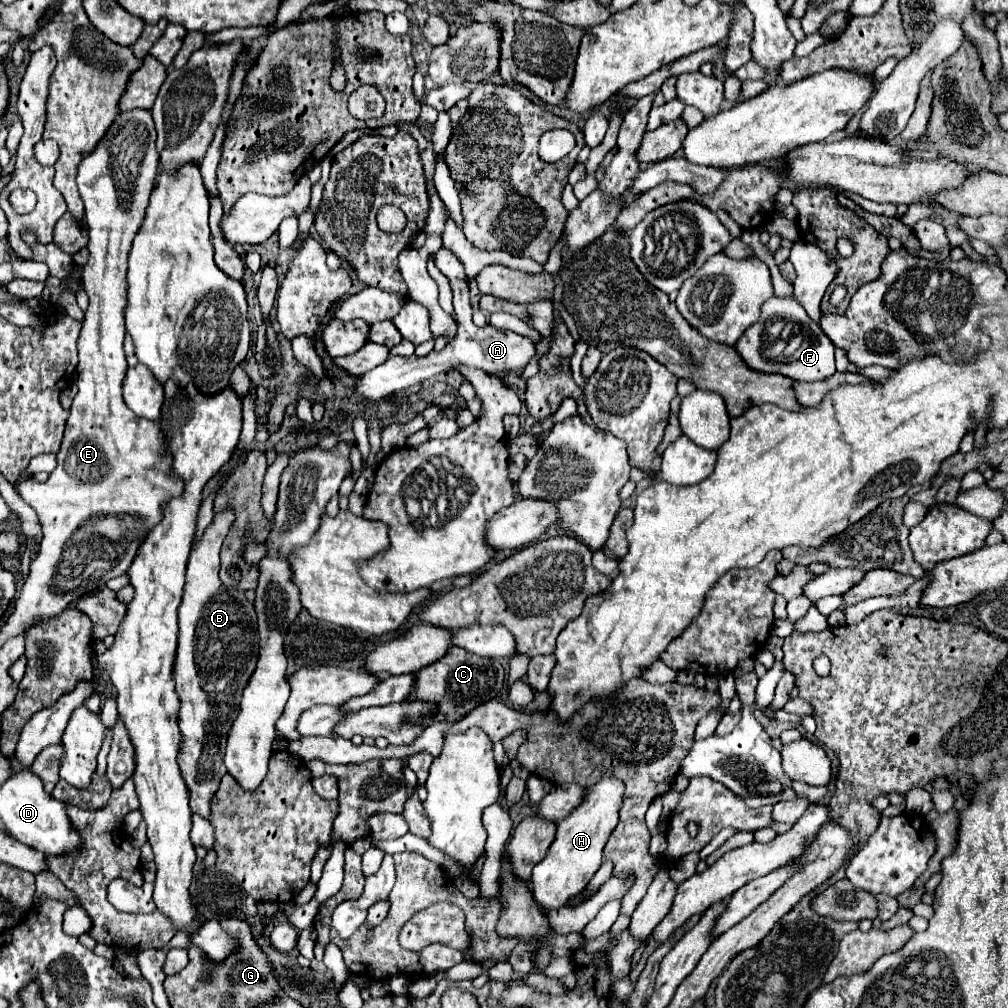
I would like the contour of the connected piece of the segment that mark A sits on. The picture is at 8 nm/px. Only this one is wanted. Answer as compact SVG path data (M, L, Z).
M440 248L436 252L436 266L442 274L446 274L450 278L450 286L454 292L454 312L456 312L456 322L458 322L458 334L456 338L444 346L444 350L432 350L428 356L390 356L384 364L372 368L370 372L366 372L360 382L356 392L362 394L368 402L374 402L382 396L394 394L398 390L406 390L410 386L420 384L422 380L428 378L436 378L456 366L468 366L468 368L480 368L488 374L502 374L508 370L524 370L532 358L538 358L538 346L534 340L520 336L512 330L498 330L498 328L478 328L472 322L472 308L470 308L470 300L468 300L468 284L466 284L466 274L464 268L460 264L460 260L446 248Z

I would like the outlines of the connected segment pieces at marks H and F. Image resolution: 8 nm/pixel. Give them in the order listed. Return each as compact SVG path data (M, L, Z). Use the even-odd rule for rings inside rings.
M606 774L596 786L590 786L582 804L564 820L558 822L556 840L552 842L544 860L540 860L532 870L532 896L536 904L544 910L556 910L568 904L570 898L578 896L596 870L602 864L602 850L608 842L612 828L618 824L618 810L622 804L622 784L620 780Z
M796 302L796 334L792 334L790 340L782 340L782 336L774 338L766 330L766 314L756 324L752 324L736 342L736 350L744 358L744 362L750 368L756 368L760 372L782 372L784 376L790 376L794 380L824 380L836 372L836 360L834 350L836 346L830 342L830 338L822 332L818 324L812 324L808 320L808 314L800 304Z

